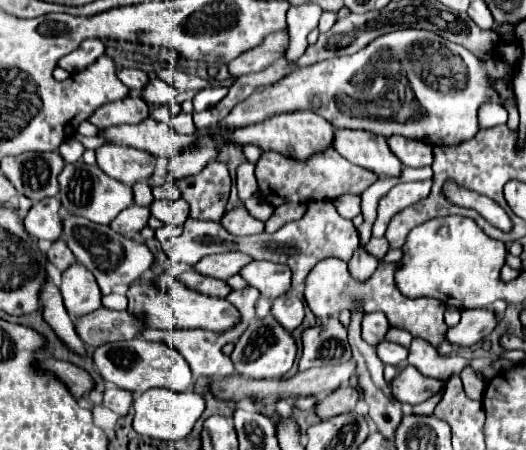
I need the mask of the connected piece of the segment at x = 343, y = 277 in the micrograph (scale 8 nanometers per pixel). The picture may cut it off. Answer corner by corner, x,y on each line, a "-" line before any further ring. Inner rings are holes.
324,259
320,261
310,275
306,277
306,289
304,289
304,299
308,303
308,307
312,309
312,313
318,319
330,319
330,317
338,317
338,313
342,309
356,309
358,305
366,307
364,313
374,313
374,311
382,311
386,313
388,321
392,327
398,329
406,329
412,333
412,337
420,337
430,341
432,345
440,345
446,339
446,323
444,323
444,309
446,305
438,299
432,297
416,297
416,299
408,299
406,295
400,293
400,289
396,287
394,281
394,273
396,269
400,269
400,263
384,263
380,261
378,269
374,271
374,275
366,281
356,281
350,271
348,271
348,263
340,261
340,259

